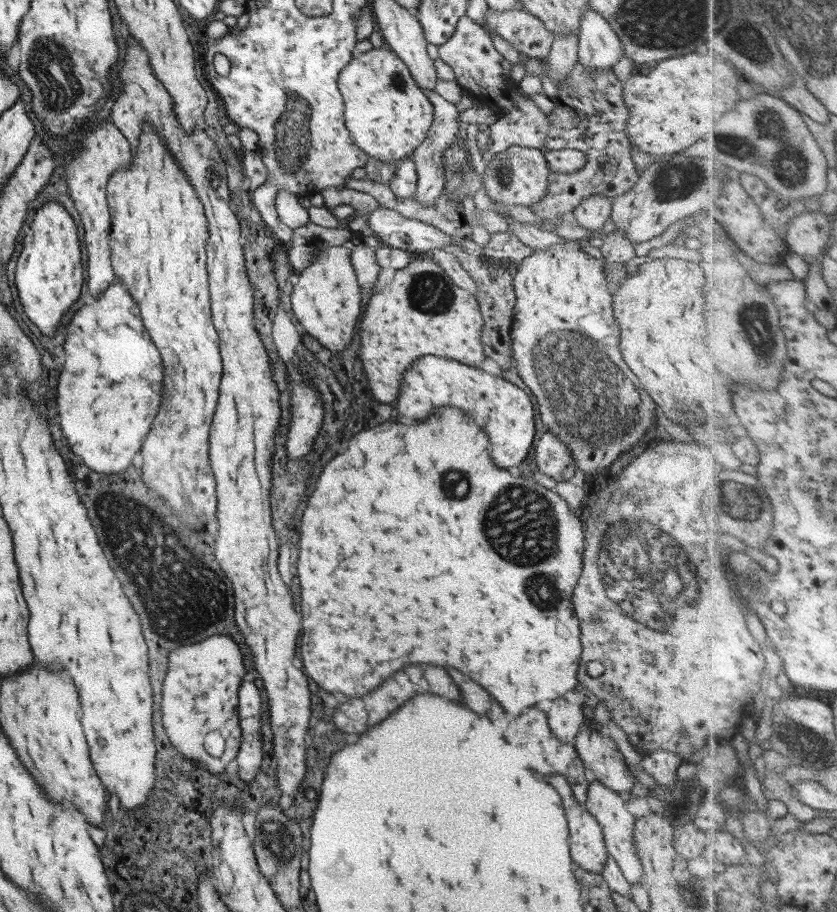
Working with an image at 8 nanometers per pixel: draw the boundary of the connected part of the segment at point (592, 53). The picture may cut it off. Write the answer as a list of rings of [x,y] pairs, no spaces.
[[[591,8],[581,16],[577,37],[577,55],[588,72],[612,69],[624,53],[622,41],[610,23]]]

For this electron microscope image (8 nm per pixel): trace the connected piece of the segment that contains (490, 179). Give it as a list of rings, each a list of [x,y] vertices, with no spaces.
[[[510,146],[503,152],[498,151],[494,156],[488,156],[484,185],[492,201],[505,205],[521,204],[532,210],[547,191],[548,177],[551,174],[542,149]]]

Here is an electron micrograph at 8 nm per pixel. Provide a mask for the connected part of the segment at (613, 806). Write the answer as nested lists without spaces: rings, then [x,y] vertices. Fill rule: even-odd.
[[[591,778],[586,793],[587,799],[585,800],[584,807],[598,821],[602,829],[606,850],[608,851],[607,854],[617,862],[617,865],[623,872],[626,885],[643,884],[644,869],[638,858],[638,851],[633,841],[633,828],[637,817],[629,811],[629,808],[626,808],[624,800],[622,800],[618,793],[604,786],[595,778]]]

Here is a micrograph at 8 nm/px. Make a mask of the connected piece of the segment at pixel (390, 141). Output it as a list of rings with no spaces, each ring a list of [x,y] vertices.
[[[386,45],[380,49],[373,48],[365,53],[356,53],[340,71],[338,88],[345,104],[345,125],[350,137],[368,158],[375,158],[380,162],[398,163],[410,157],[414,150],[426,141],[434,118],[433,105],[423,90],[418,88],[407,64]]]

